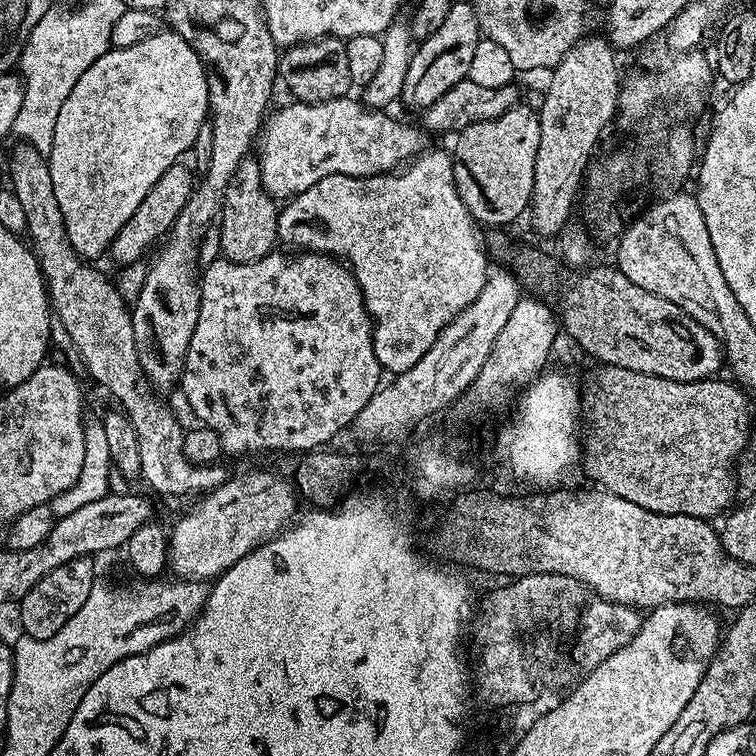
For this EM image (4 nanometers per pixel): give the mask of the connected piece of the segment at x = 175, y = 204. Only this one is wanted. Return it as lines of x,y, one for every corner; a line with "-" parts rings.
184,162
172,164
170,170
166,170
166,174
162,174
162,178
158,178
158,182
154,182
154,186
150,186
150,194
146,194
146,198
142,198
142,206
138,206
138,210
134,210
130,222
126,222
126,226
122,226
122,230
118,230
111,246
108,247
107,255
112,256
114,263
120,264
119,266
139,263
145,259
144,255
147,257
167,237
178,214
182,214
182,206
186,206
186,202
190,200
194,179
192,180
193,169
189,168
184,165

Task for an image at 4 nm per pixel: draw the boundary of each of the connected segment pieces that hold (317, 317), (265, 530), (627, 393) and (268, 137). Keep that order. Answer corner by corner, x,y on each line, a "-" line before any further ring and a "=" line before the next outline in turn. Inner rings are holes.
273,250
267,256
258,258
258,262
239,264
233,260
219,258
203,269
200,281
200,309
198,310
198,326
194,326
194,334
190,338
190,350
186,354
184,373
180,375
179,391
184,391
184,400
188,408
197,416
199,423
205,428
212,428
214,434
222,442
224,452
233,452
236,456
244,456
247,452
292,452
299,454
311,452
327,445
344,427
351,425
356,415
374,398
374,394
382,387
382,369
374,354
372,341
372,317
364,304
364,295
358,286
356,276
347,264
337,257
325,256
319,252
301,251
299,254
283,256
280,250
=
246,472
242,476
236,477
233,475
231,478
228,478
224,484
207,494
201,495
199,499
195,501
197,504
194,505
173,528
170,528
170,539
168,542
168,563
170,565
170,572
173,572
176,578
184,582
215,581
217,576
224,575
225,570
230,566
234,566
234,562
238,562
244,558
246,554
250,554
256,548
261,548
267,540
272,540
279,532
283,532
285,528
289,527
289,525
293,523
294,517
297,515
296,500
298,501
298,492
294,487
293,481
289,479
287,475
286,477
279,476
276,472
=
609,364
597,367
597,369
597,372
590,373
588,381
582,384
582,468
584,464
589,478
597,480
600,483
597,485
603,491
618,494
618,498
626,498
626,502
634,502
634,506
642,506
642,510
654,510
658,514
693,516
706,521
711,521
712,516
718,515
719,517
727,513
734,504
732,495
738,492
738,461
749,443
747,442
748,431
752,428
752,408
748,405
747,396
749,393
731,379
728,381
713,378
698,382
674,382
670,378
658,378
654,374
638,374
634,370
626,370
=
342,96
317,104
289,102
267,117
258,144
258,163
269,196
287,202
334,174
377,176
394,172
429,147
429,137
419,127
399,124
387,111
373,110
352,99

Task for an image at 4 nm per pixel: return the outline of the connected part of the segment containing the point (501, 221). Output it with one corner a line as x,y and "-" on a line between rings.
527,103
516,104
502,118
490,118
486,122
474,122
474,126
466,126
455,137
456,152
451,153
454,183
466,210
477,224
487,226
508,226
520,215
529,211
534,190
534,158
538,158
538,138
540,137
540,113
535,107
527,108

